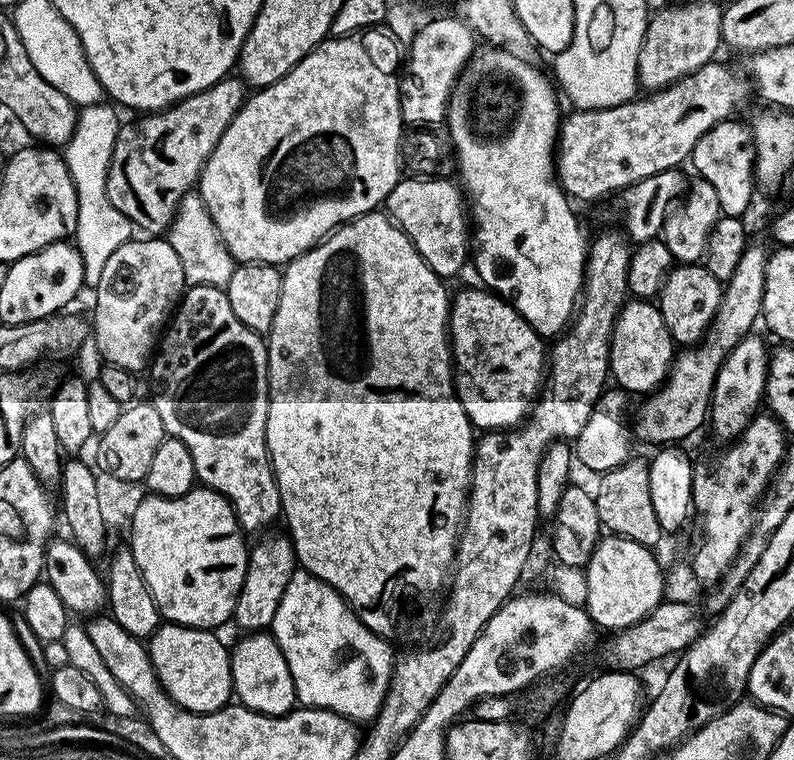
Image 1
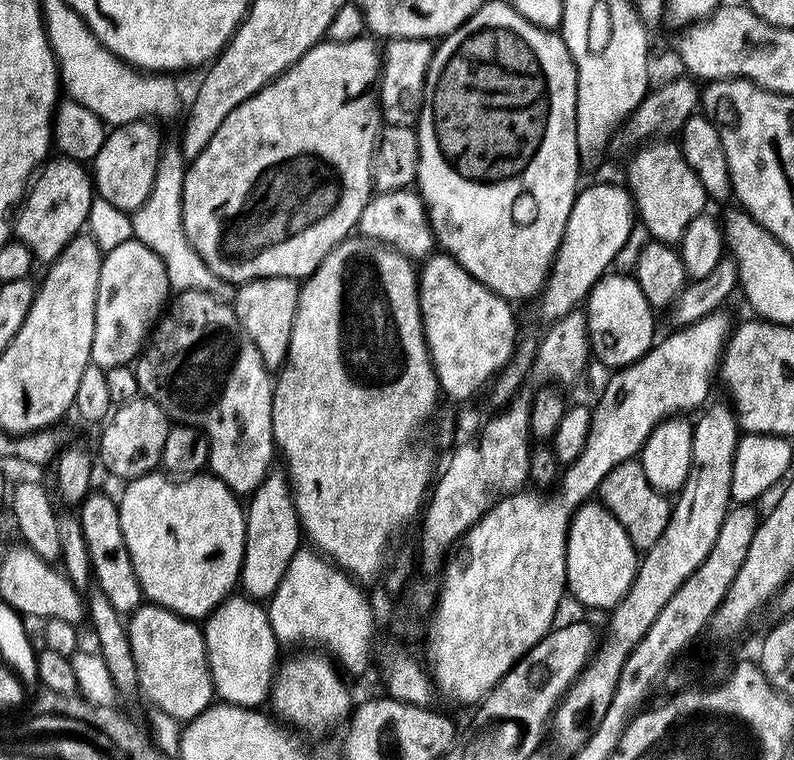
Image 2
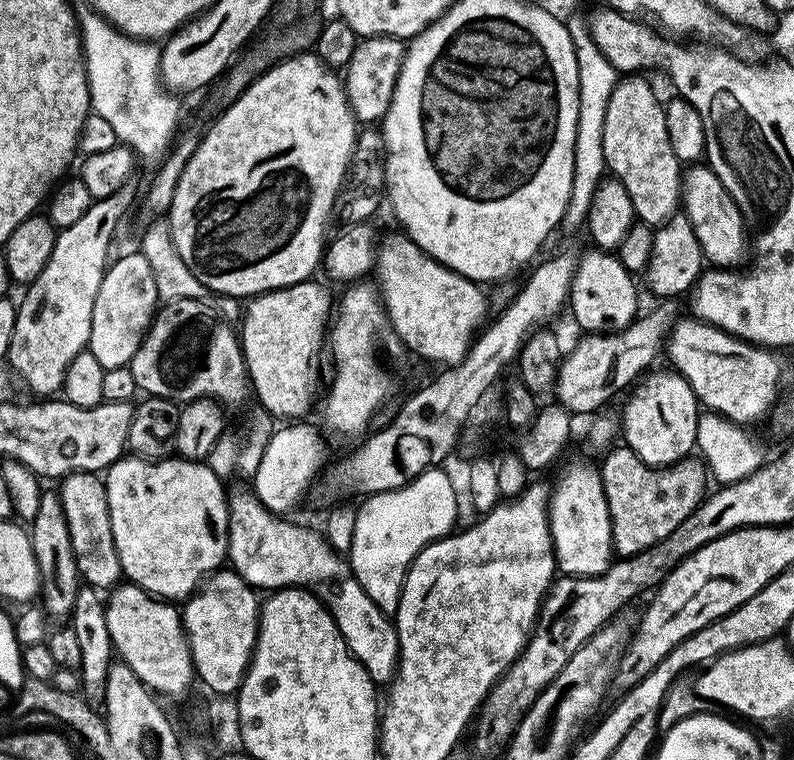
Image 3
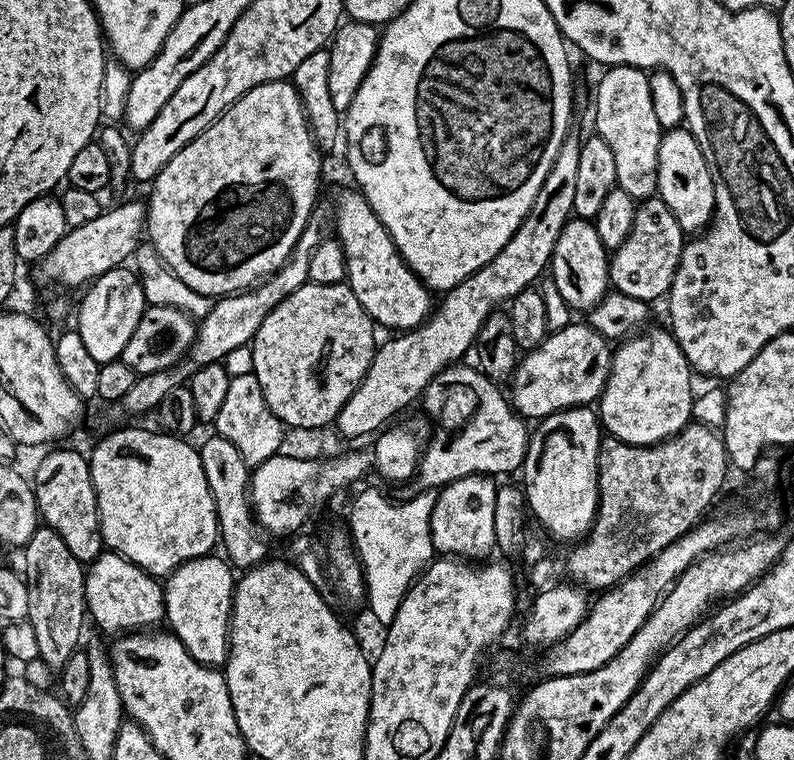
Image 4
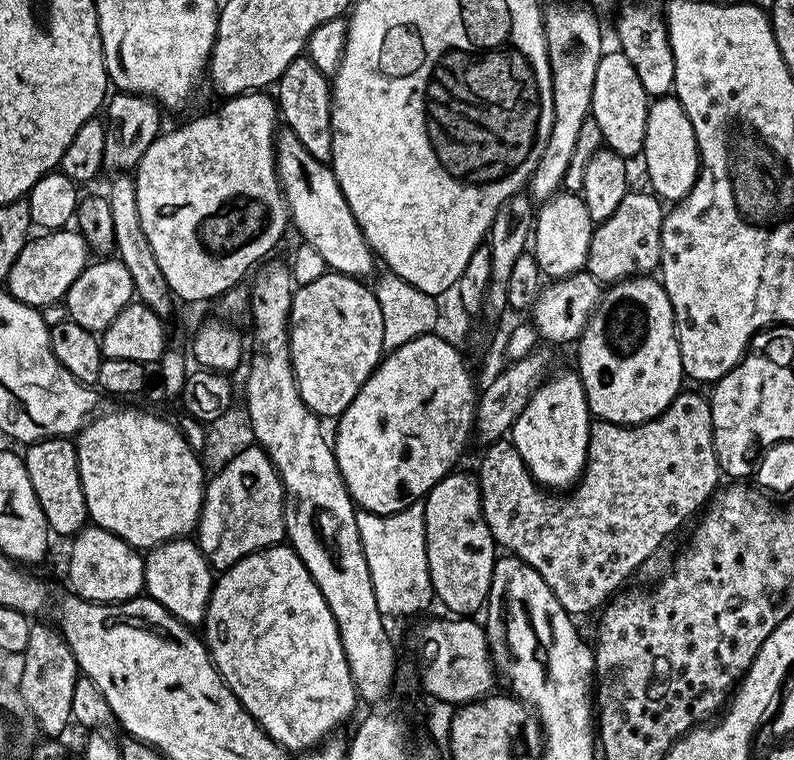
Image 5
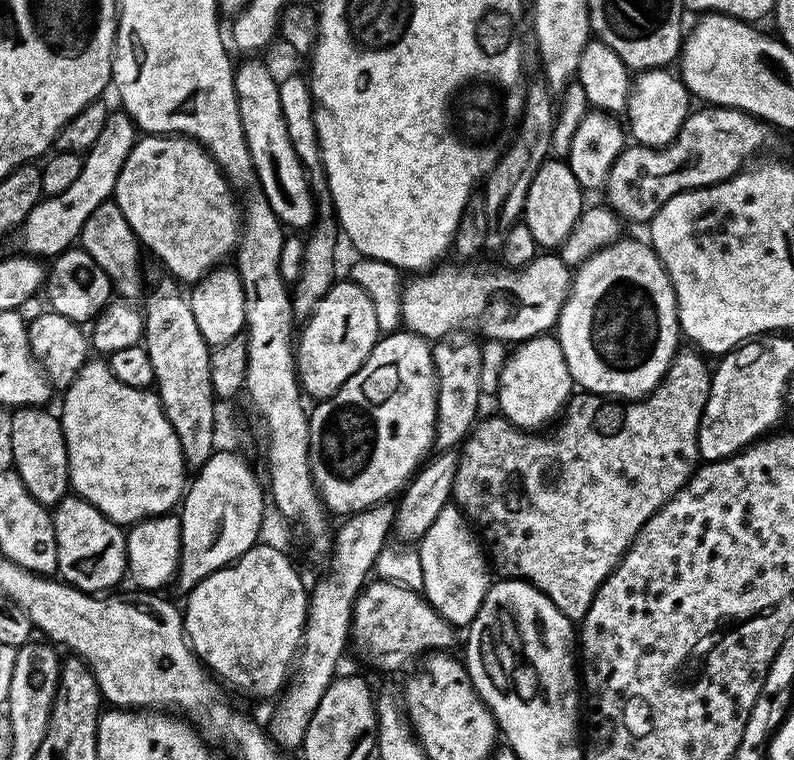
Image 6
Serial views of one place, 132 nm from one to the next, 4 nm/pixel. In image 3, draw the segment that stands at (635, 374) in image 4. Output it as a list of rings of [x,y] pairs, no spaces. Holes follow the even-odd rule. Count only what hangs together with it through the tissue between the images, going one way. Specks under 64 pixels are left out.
[[[649,371],[631,389],[632,397],[624,404],[622,440],[624,436],[623,443],[632,449],[635,456],[642,458],[642,462],[662,468],[685,459],[696,448],[696,431],[701,413],[694,390],[679,372],[654,371]]]

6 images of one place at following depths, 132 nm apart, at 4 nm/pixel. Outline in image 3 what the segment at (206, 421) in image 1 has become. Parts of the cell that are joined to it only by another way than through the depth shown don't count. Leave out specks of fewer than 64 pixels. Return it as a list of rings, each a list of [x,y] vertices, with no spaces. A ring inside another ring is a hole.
[[[170,300],[157,311],[152,325],[144,335],[138,354],[134,354],[130,365],[134,382],[141,393],[176,401],[177,405],[189,404],[192,400],[215,398],[221,405],[240,404],[250,396],[248,367],[244,361],[244,350],[240,347],[237,329],[215,312],[209,304],[193,300]]]

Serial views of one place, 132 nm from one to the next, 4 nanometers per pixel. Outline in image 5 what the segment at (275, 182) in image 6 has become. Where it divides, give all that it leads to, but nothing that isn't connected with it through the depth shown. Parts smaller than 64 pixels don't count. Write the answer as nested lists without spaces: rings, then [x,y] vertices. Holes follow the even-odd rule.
[[[280,130],[276,133],[276,177],[280,179],[280,188],[284,192],[284,201],[288,207],[288,219],[293,229],[300,231],[299,239],[309,244],[325,260],[327,267],[333,272],[340,272],[343,276],[355,276],[357,278],[368,278],[372,272],[372,260],[374,253],[372,247],[366,242],[342,190],[338,186],[336,176],[332,173],[328,164],[318,162],[298,138],[287,130]]]

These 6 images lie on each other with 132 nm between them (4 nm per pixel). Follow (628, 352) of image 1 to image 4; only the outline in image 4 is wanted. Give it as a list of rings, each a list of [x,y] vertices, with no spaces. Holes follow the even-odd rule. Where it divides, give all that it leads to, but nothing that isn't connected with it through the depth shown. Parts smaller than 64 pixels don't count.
[[[579,218],[569,219],[568,225],[558,234],[558,246],[554,246],[550,276],[562,298],[572,310],[584,308],[590,310],[599,300],[604,298],[609,291],[608,262],[609,249],[602,246],[602,242],[596,233],[596,225],[593,221]]]

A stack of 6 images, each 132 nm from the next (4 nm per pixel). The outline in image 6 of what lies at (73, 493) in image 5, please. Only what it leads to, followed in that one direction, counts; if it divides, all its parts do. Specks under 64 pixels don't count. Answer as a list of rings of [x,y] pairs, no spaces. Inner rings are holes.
[[[47,407],[18,408],[12,416],[12,464],[22,478],[26,490],[39,504],[55,506],[69,495],[68,455],[59,415],[48,413]]]

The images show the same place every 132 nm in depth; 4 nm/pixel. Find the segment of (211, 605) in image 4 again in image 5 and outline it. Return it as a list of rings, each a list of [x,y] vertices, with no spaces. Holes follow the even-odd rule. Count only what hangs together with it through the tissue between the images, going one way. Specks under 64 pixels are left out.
[[[195,539],[167,540],[144,556],[144,592],[183,624],[203,625],[213,583],[214,569]]]

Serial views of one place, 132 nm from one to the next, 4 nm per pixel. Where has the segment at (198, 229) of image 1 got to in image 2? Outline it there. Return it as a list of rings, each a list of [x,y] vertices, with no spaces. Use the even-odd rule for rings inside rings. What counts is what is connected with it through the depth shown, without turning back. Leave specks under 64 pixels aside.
[[[165,143],[148,201],[131,213],[132,235],[135,239],[141,240],[150,250],[154,250],[158,258],[162,258],[162,266],[166,266],[168,287],[173,293],[205,292],[225,302],[235,301],[237,285],[231,284],[229,280],[218,278],[218,274],[214,274],[214,270],[210,270],[206,262],[202,262],[198,250],[190,246],[190,238],[186,238],[186,230],[182,222],[182,190],[185,171],[186,161],[180,152],[179,143]]]

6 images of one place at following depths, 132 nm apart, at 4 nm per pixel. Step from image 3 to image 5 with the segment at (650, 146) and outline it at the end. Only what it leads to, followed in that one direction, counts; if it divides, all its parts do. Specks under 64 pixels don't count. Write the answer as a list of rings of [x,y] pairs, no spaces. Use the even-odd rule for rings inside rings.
[[[619,50],[605,51],[594,73],[594,90],[592,91],[592,111],[598,130],[602,130],[604,144],[613,152],[625,158],[639,157],[644,150],[646,138],[646,114],[650,98],[634,71],[630,58]]]

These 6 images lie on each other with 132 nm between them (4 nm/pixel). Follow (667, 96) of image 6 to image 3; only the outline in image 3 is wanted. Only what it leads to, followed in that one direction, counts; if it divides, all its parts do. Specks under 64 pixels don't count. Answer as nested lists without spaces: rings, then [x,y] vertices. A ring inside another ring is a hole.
[[[692,166],[683,173],[682,215],[690,222],[690,226],[694,226],[694,236],[698,238],[698,246],[702,246],[702,254],[709,265],[731,269],[745,263],[750,252],[750,233],[744,216],[711,168]]]

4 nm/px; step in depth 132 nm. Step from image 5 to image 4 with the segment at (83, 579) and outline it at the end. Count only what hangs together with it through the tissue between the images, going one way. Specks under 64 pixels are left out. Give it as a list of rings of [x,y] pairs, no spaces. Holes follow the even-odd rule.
[[[105,550],[100,553],[97,560],[93,560],[87,565],[84,574],[84,602],[86,605],[87,615],[101,628],[104,632],[111,634],[127,634],[133,630],[148,630],[165,619],[164,614],[164,589],[161,581],[157,577],[148,575],[134,562],[130,562],[125,556],[111,550]]]

